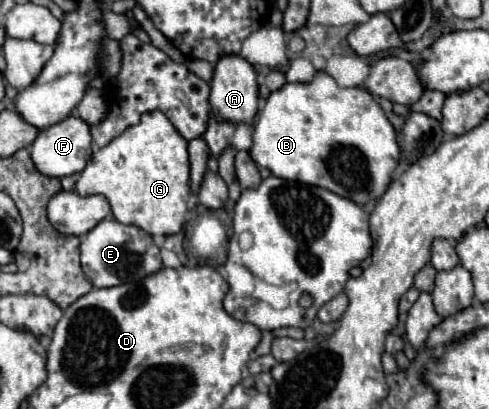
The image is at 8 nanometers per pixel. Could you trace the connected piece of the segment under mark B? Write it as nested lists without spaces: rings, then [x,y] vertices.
[[[317,72],[309,84],[285,84],[283,90],[277,90],[267,98],[267,104],[255,122],[253,148],[249,154],[259,166],[283,180],[297,180],[325,188],[359,206],[365,206],[371,200],[377,202],[383,196],[391,184],[391,174],[401,160],[397,132],[373,96],[365,88],[341,88],[325,72]]]

